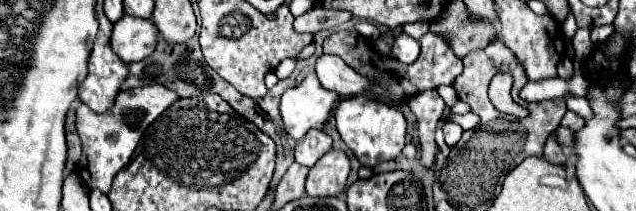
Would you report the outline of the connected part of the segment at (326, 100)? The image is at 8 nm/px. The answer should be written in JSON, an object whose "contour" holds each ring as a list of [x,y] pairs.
{"contour":[[[309,72],[299,86],[287,90],[281,96],[281,116],[285,130],[295,140],[299,140],[311,128],[321,128],[331,116],[337,100],[339,94],[327,92],[327,88],[319,84],[315,72]]]}

